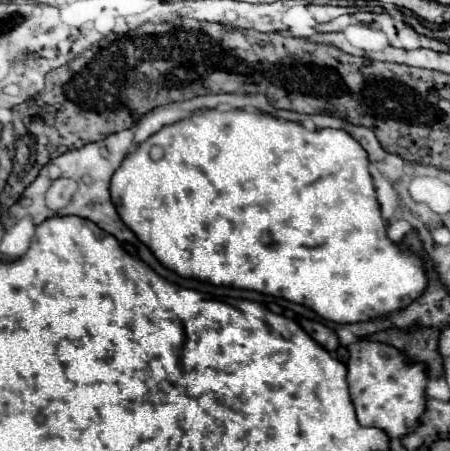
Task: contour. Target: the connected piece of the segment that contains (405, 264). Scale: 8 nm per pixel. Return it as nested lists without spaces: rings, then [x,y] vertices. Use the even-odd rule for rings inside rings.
[[[212,108],[212,110],[192,114],[170,126],[164,126],[162,130],[152,134],[148,140],[138,144],[136,150],[130,152],[120,164],[120,168],[114,172],[110,192],[112,192],[112,200],[124,224],[152,250],[152,254],[168,270],[184,278],[210,280],[216,286],[232,286],[232,288],[254,290],[254,292],[270,294],[276,298],[284,298],[284,300],[302,304],[310,310],[316,310],[318,316],[322,316],[324,320],[338,322],[338,324],[354,324],[354,322],[386,318],[394,312],[408,308],[414,300],[418,300],[424,294],[428,286],[422,258],[410,252],[406,244],[392,242],[386,234],[386,222],[380,212],[380,204],[376,198],[376,188],[374,188],[368,164],[370,160],[368,160],[366,150],[344,130],[332,130],[332,128],[306,130],[298,122],[280,120],[262,112],[256,112],[256,114],[246,112],[246,110],[220,112]]]

